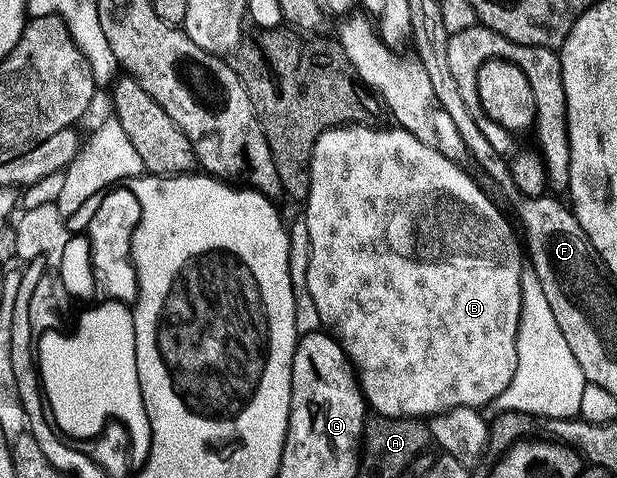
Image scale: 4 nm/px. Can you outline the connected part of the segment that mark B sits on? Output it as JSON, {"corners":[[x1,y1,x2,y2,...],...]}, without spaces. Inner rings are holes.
{"corners":[[351,125,330,128,330,130,323,133,320,137,320,141,316,143,316,149,314,150,314,156,312,157,312,165,310,166,310,198,305,200,304,203,304,207,306,207,304,222,308,225,310,244,312,245,310,268,308,269,308,289,312,289,312,301,316,301,316,309,320,309,320,321,322,322,323,328,338,340,339,345,344,349,344,353,348,356,350,362,353,363,358,381,362,384,362,393,366,396,366,402,375,412,377,412,377,414,387,415,393,419,420,419,426,421,433,416,443,415,445,411,455,411,461,407,472,407,475,409,486,407,490,402,496,401,496,399,508,389,508,385,512,384,512,379,516,376,517,337,521,325,522,309,521,285,522,273,524,270,524,247,520,242,519,234,517,237,514,233,515,224,513,222,510,224,509,221,506,220,505,213,502,212,480,188,478,188,477,181,469,175,469,170,467,170,465,166,458,166,446,157,441,156,440,153,434,149,430,149,424,145,423,142,418,141,416,137,408,131,403,131,401,129,393,129,394,131,377,131,376,128,368,126,369,125],[444,195,458,195,458,221,456,221,456,225,458,225,458,235,454,235,454,237,448,235,448,245,442,245,442,243,444,243,444,235,442,235,444,227,442,227,442,225,446,223,444,215,442,215,442,213,440,213,440,215,438,215,438,213,430,215,430,209,434,209,438,197,444,197],[420,231,426,233,426,235,424,235,424,237,428,237,426,241,420,239]]}

